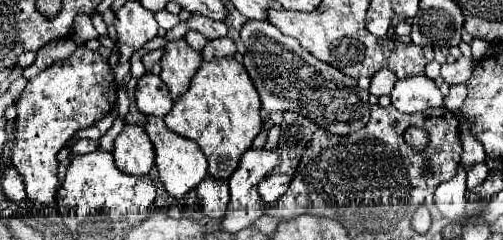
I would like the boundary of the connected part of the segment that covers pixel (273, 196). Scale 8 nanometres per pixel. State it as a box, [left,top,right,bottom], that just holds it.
[258,175,290,205]

